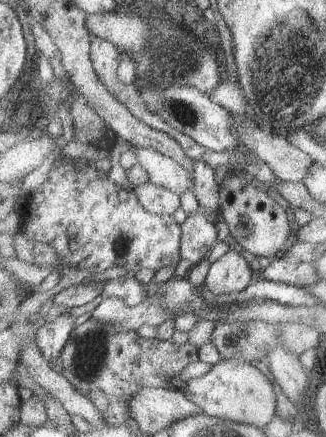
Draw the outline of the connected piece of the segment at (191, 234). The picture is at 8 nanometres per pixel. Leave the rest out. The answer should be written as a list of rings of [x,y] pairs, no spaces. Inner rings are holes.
[[[193,212],[182,226],[181,256],[193,266],[207,259],[209,251],[219,242],[215,222],[206,215]]]

